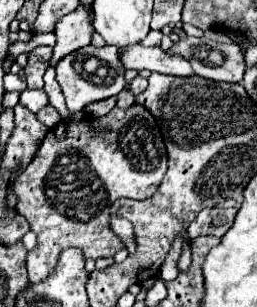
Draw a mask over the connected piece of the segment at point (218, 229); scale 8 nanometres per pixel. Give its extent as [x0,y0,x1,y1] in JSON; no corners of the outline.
[188,208,236,240]

